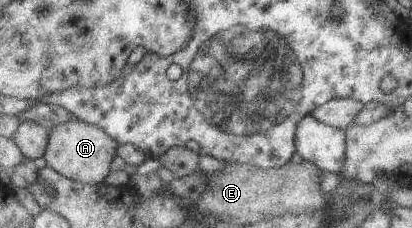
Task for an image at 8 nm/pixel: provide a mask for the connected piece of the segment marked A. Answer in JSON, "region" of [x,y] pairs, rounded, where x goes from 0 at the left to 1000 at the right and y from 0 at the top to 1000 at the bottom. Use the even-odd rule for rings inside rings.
{"region":[[[170,518],[117,570],[104,693],[114,711],[112,728],[141,763],[221,820],[248,803],[250,781],[262,763],[267,711],[284,675],[284,640],[286,627],[245,561]]]}

